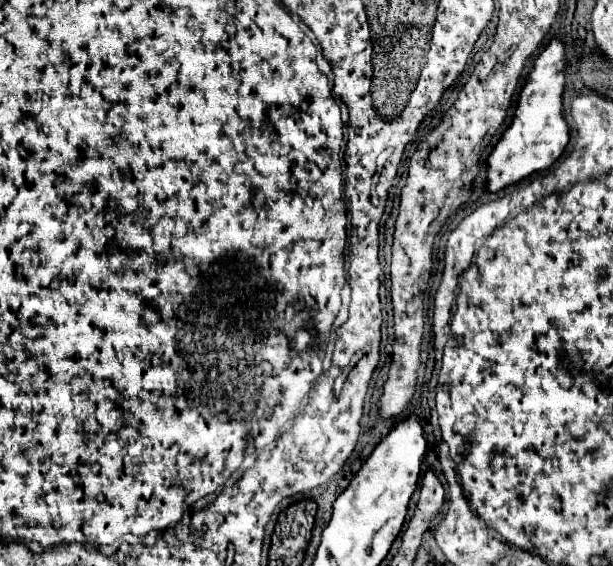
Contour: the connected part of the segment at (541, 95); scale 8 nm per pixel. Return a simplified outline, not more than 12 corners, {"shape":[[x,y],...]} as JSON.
{"shape":[[565,44],[535,60],[489,156],[489,192],[549,168],[569,142]]}

